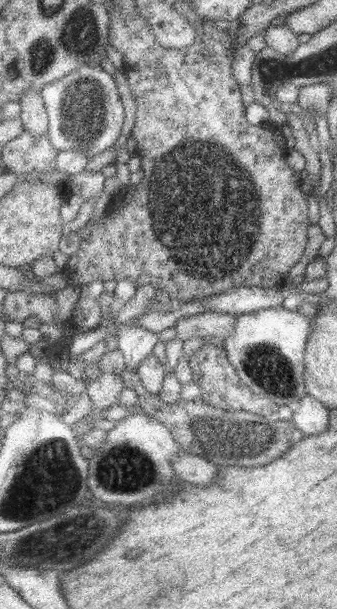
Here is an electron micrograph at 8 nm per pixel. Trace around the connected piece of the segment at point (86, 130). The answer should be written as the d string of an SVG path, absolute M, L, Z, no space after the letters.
M86 64L60 80L46 85L42 92L49 112L49 137L58 150L84 149L100 154L116 142L126 122L124 104L116 80L100 65Z

